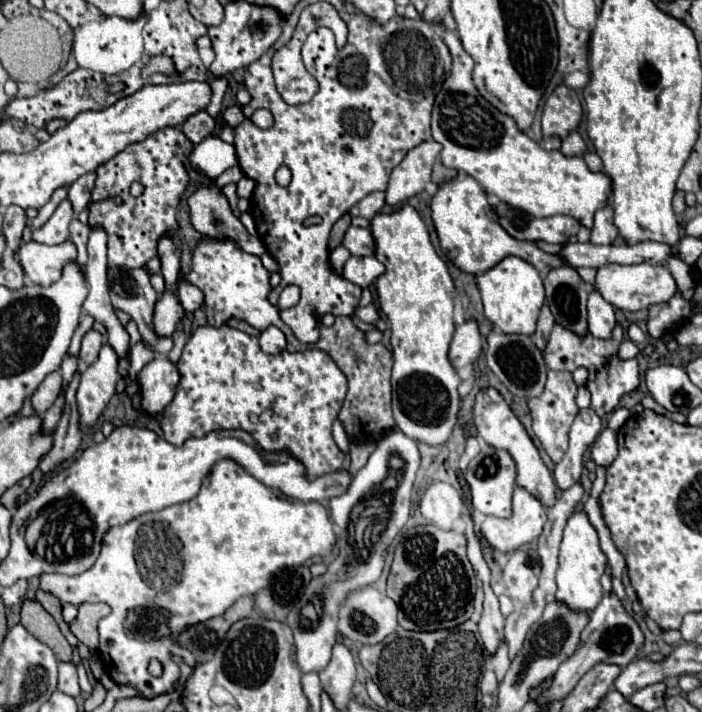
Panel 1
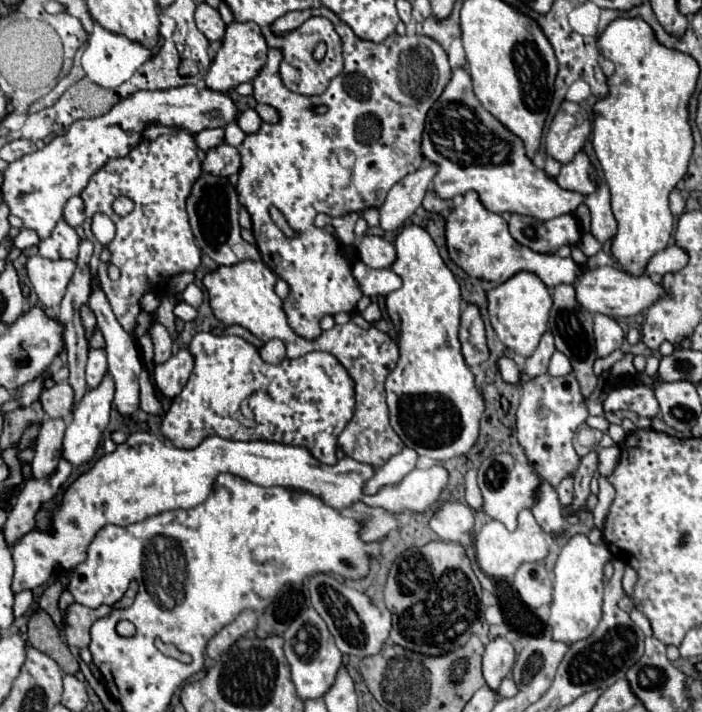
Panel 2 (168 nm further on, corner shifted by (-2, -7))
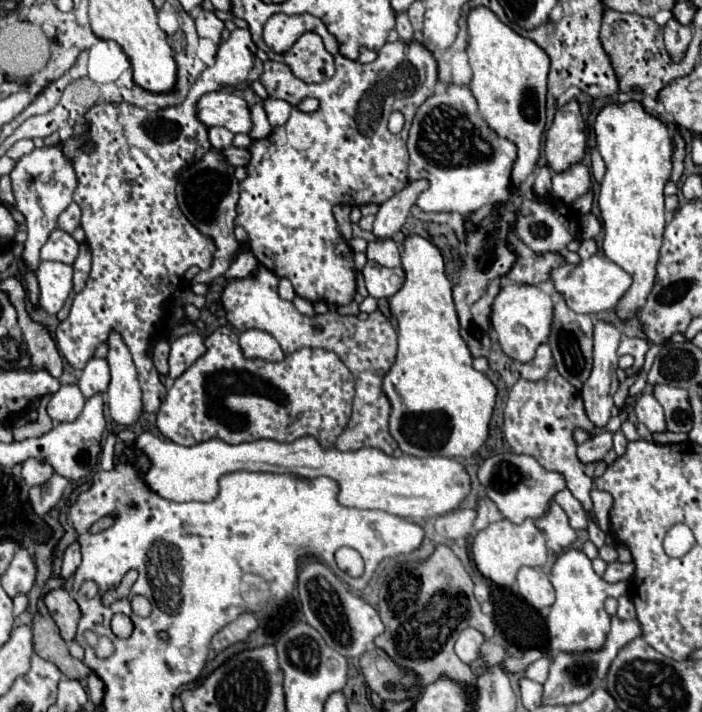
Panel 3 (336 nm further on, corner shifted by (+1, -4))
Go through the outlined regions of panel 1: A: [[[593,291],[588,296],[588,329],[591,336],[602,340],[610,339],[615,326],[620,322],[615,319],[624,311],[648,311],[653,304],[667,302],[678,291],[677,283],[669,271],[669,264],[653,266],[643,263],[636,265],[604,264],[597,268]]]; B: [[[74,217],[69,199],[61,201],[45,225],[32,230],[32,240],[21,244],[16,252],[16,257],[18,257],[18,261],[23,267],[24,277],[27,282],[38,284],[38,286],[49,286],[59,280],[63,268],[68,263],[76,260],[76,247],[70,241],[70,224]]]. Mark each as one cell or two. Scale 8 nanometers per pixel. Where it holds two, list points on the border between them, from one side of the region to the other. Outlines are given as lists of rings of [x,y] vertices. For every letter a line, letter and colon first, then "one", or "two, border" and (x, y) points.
A: two, border (593, 289), (606, 301), (617, 312)
B: two, border (32, 239), (48, 245), (69, 241)

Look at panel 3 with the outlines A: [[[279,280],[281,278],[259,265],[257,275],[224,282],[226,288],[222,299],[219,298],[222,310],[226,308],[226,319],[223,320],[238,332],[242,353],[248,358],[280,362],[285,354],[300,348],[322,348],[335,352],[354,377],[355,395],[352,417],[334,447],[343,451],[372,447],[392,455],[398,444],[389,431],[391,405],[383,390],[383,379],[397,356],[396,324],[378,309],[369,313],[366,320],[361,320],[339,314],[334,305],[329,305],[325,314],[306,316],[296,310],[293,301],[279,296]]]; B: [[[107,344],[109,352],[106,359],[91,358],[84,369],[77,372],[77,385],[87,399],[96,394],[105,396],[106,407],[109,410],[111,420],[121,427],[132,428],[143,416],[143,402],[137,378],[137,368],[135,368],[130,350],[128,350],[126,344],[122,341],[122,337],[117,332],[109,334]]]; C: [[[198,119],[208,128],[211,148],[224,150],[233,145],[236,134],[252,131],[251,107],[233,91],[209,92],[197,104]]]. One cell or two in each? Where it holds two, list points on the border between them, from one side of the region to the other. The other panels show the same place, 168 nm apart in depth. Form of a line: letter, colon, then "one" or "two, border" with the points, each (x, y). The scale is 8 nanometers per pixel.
A: two, border (238, 333), (252, 327), (263, 329), (277, 341), (284, 355)
B: two, border (106, 359), (110, 381), (105, 396)
C: two, border (208, 129), (213, 126), (222, 126), (226, 127), (234, 135)

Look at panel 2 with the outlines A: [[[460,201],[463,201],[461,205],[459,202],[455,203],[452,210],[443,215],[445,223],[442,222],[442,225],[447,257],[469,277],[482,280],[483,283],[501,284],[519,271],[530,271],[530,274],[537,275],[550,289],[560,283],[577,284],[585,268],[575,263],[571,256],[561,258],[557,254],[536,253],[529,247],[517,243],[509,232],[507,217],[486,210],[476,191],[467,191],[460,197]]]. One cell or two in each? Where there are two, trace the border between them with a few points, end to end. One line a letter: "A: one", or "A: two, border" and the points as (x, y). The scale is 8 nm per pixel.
A: one

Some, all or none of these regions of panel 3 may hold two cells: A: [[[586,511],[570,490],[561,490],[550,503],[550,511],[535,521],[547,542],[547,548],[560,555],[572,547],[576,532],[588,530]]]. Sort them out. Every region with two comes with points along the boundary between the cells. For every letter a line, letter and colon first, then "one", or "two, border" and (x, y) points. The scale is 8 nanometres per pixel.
A: two, border (553, 501), (561, 507), (567, 515), (569, 525), (576, 531)

